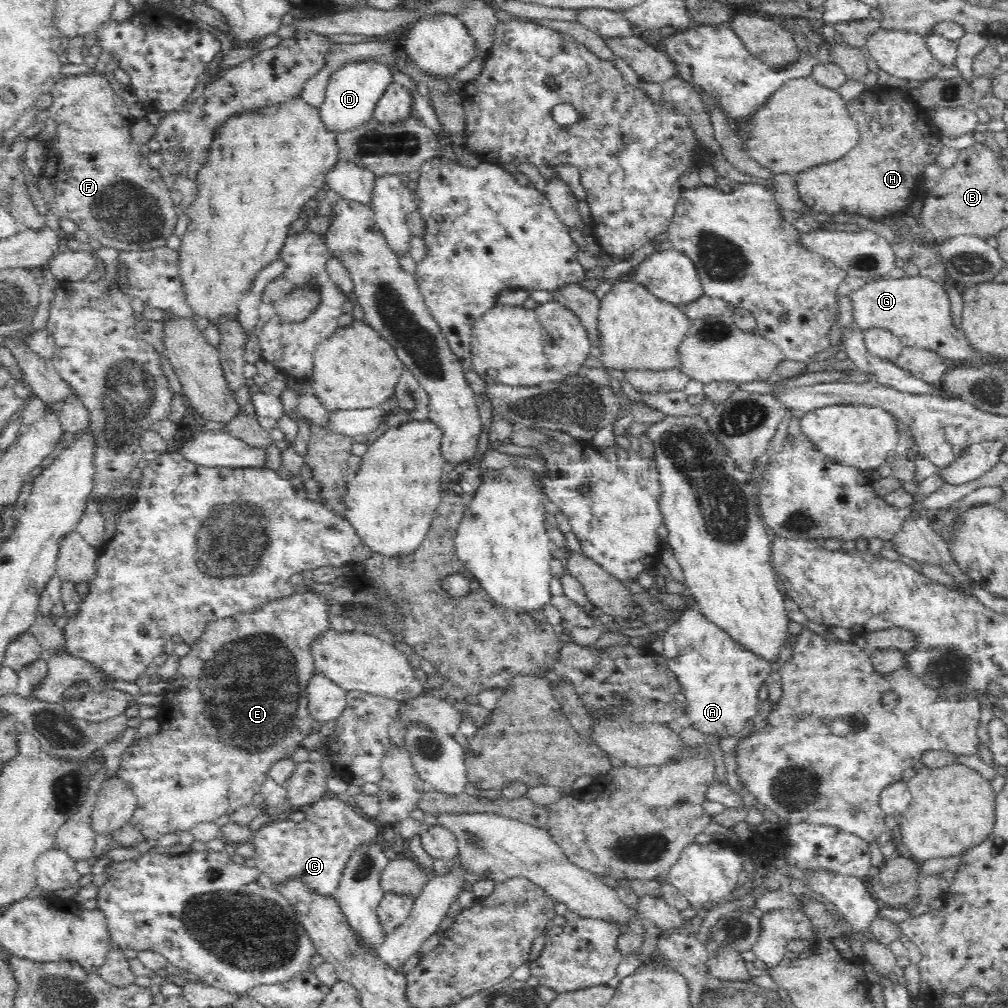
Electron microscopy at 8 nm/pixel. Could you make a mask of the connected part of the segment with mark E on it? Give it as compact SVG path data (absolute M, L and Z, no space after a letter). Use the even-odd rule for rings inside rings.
M307 591L264 602L262 606L255 607L254 610L238 612L234 616L214 618L206 624L200 638L190 644L191 650L189 653L179 658L177 673L168 681L163 700L157 708L156 717L161 722L160 732L151 737L142 737L135 741L122 754L122 762L120 762L117 778L137 798L137 808L131 820L131 825L141 830L145 838L158 839L164 834L179 835L180 832L190 831L191 828L202 822L216 822L221 816L231 816L240 808L250 806L254 796L262 790L262 786L270 778L270 772L272 772L274 766L278 762L291 761L296 750L306 746L306 738L310 738L311 731L314 731L315 720L313 714L310 713L310 698L307 697L308 681L316 673L314 671L313 644L323 632L330 629L328 620L326 605L314 593Z

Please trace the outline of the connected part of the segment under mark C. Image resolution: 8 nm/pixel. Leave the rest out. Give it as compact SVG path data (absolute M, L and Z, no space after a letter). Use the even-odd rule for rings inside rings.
M337 798L322 799L305 806L303 812L302 822L275 819L270 826L263 825L255 832L250 840L255 848L255 867L272 882L279 893L290 882L299 882L314 896L334 898L344 864L350 858L354 846L377 834L378 826L358 816L350 801Z

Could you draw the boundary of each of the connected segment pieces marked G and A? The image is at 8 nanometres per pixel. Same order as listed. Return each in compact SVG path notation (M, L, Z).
M921 275L914 278L881 278L864 284L848 296L852 300L854 326L866 330L886 330L894 334L904 347L922 347L939 353L949 362L972 362L986 357L977 352L962 332L953 327L951 302L943 286Z
M691 604L685 609L681 610L681 616L677 623L670 625L666 629L666 633L663 638L663 655L666 657L668 668L674 673L682 696L686 699L686 706L684 708L684 714L689 718L689 722L693 724L693 728L699 730L704 735L713 735L716 741L726 740L726 738L734 738L736 734L740 734L742 730L751 730L753 728L752 722L754 716L758 714L758 692L762 688L764 682L770 682L770 673L772 668L770 663L762 660L758 660L758 657L751 656L750 653L742 652L742 649L738 648L738 645L734 645L734 641L730 640L730 637L726 636L726 633L722 632L716 625L710 624L710 621L706 620L702 614L698 612L698 608L693 607Z

